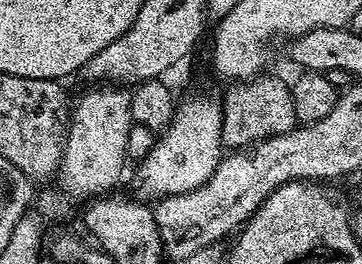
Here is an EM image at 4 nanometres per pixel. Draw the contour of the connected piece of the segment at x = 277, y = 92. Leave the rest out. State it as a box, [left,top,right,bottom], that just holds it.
[222,75,297,150]

